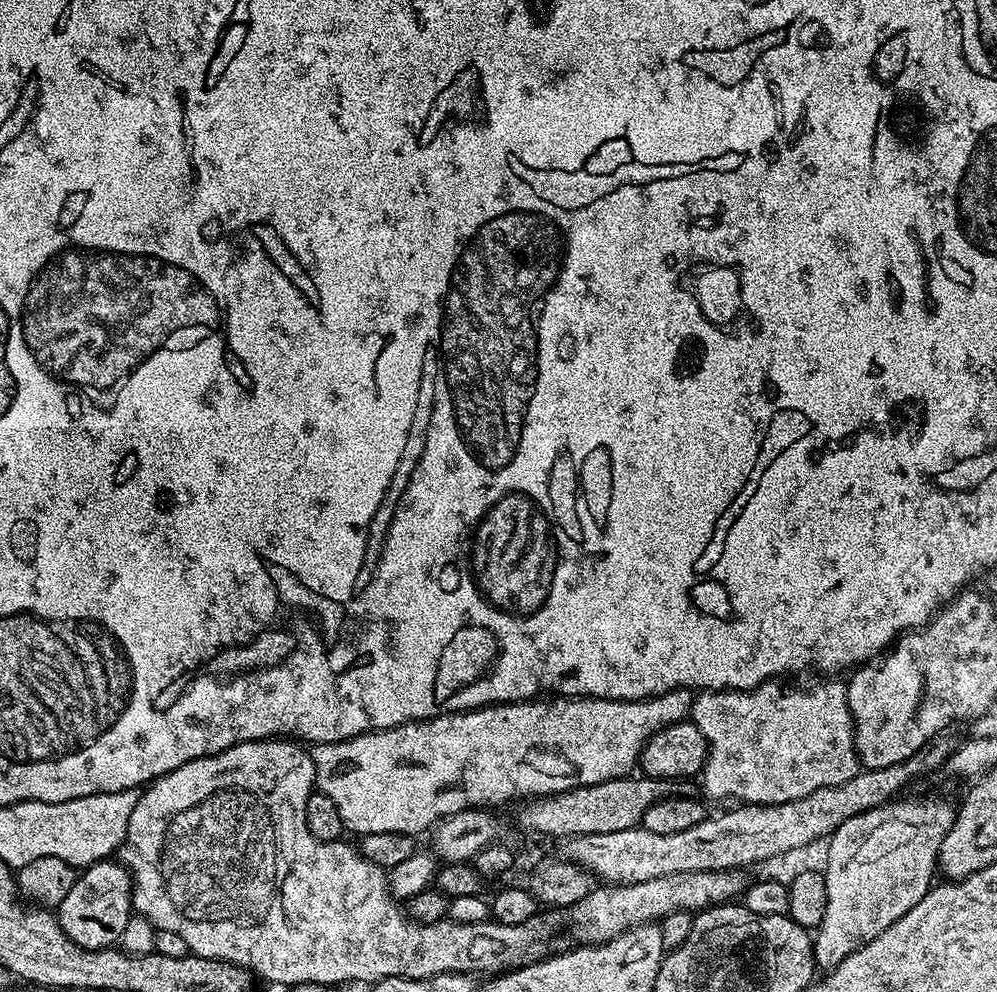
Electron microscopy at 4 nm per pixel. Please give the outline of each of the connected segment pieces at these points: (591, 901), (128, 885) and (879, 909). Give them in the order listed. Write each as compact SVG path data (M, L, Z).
M736 870L726 872L687 872L686 874L670 874L662 878L650 878L648 882L638 882L637 884L596 886L580 902L567 909L563 916L565 922L568 923L568 932L576 939L575 943L577 945L602 944L614 939L624 931L630 931L631 928L638 927L640 924L659 922L665 916L678 911L695 913L697 910L709 907L709 905L715 906L735 901L746 888L746 880L743 880L740 876L743 875Z
M115 859L99 860L77 875L70 894L58 906L58 919L62 930L78 946L98 950L119 945L122 930L134 914L132 907L132 876L123 863Z
M932 796L925 800L904 799L854 814L827 837L828 857L822 865L826 910L814 932L817 969L838 967L863 944L878 938L882 930L914 910L933 887L942 838L946 838L954 822L956 808Z

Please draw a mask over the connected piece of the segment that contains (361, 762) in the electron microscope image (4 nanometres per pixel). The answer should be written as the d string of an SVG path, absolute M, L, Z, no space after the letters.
M675 688L669 692L663 692L660 696L652 696L648 700L593 700L591 698L533 698L531 700L522 700L514 704L494 704L482 708L473 708L466 712L454 712L451 714L441 714L439 716L431 716L429 720L414 720L411 724L402 724L398 728L382 728L370 732L363 732L361 736L355 736L349 740L339 740L333 744L314 744L311 745L310 751L312 754L312 761L314 762L314 770L316 771L315 787L322 794L326 794L326 798L330 798L330 802L334 802L334 806L338 806L338 814L342 814L342 822L345 829L349 833L356 832L360 836L366 834L382 834L383 832L397 832L398 834L406 834L410 837L415 837L416 832L424 832L431 829L433 826L440 823L446 816L452 816L456 812L465 812L468 808L480 808L481 806L492 806L488 804L500 804L503 800L515 801L517 798L531 798L533 796L552 796L556 792L565 792L571 788L581 788L582 786L590 786L591 784L601 784L607 780L618 780L629 775L631 768L635 769L640 762L640 751L644 749L644 743L654 735L658 730L662 730L666 726L678 723L679 720L689 719L692 711L692 701L694 699L694 692L691 688Z

